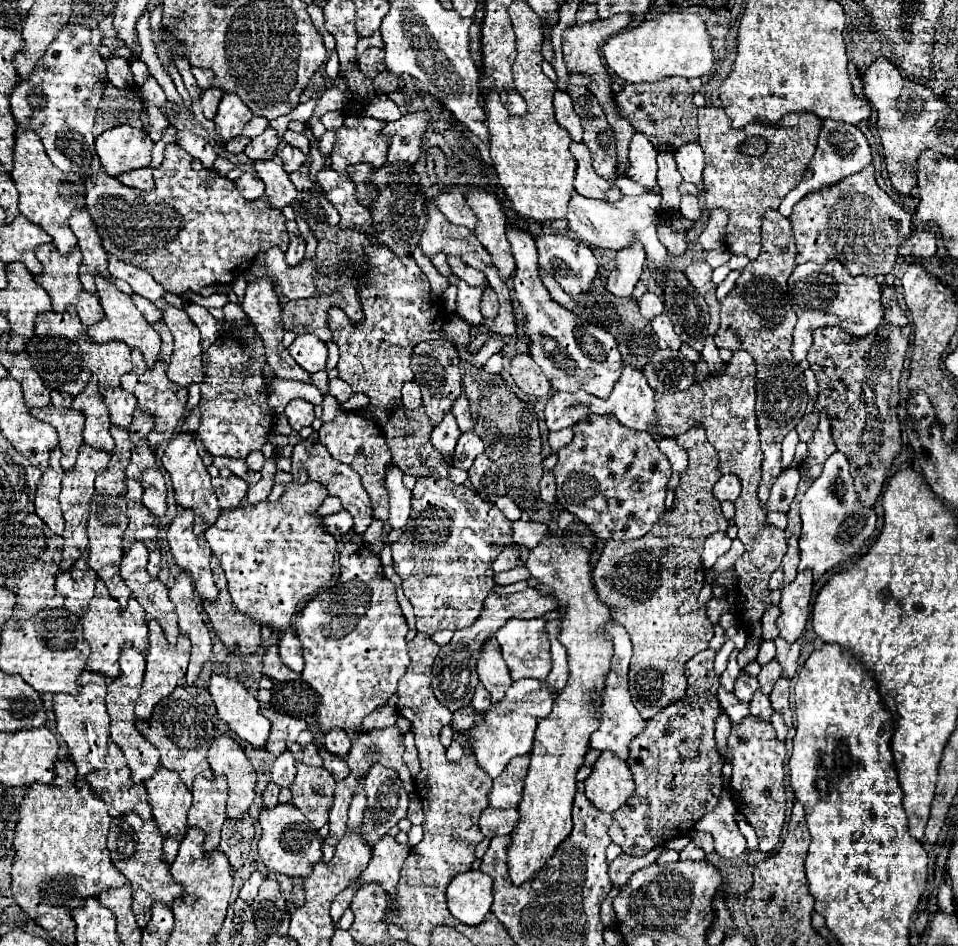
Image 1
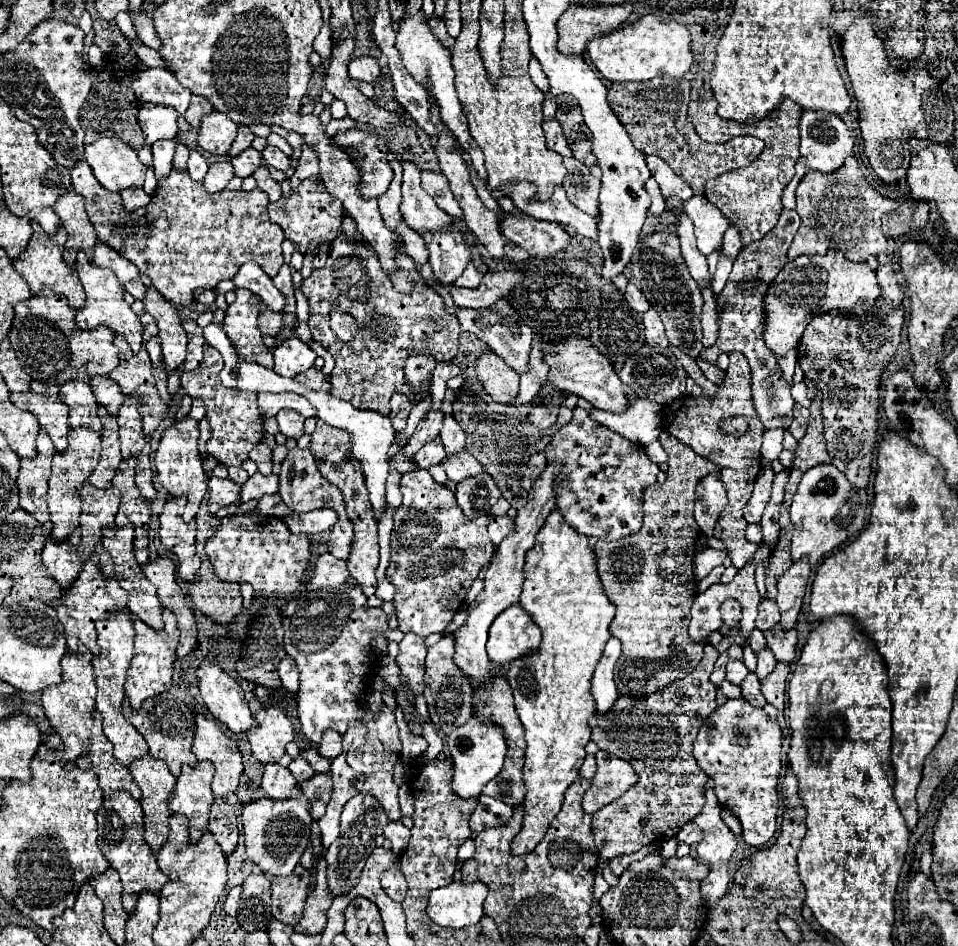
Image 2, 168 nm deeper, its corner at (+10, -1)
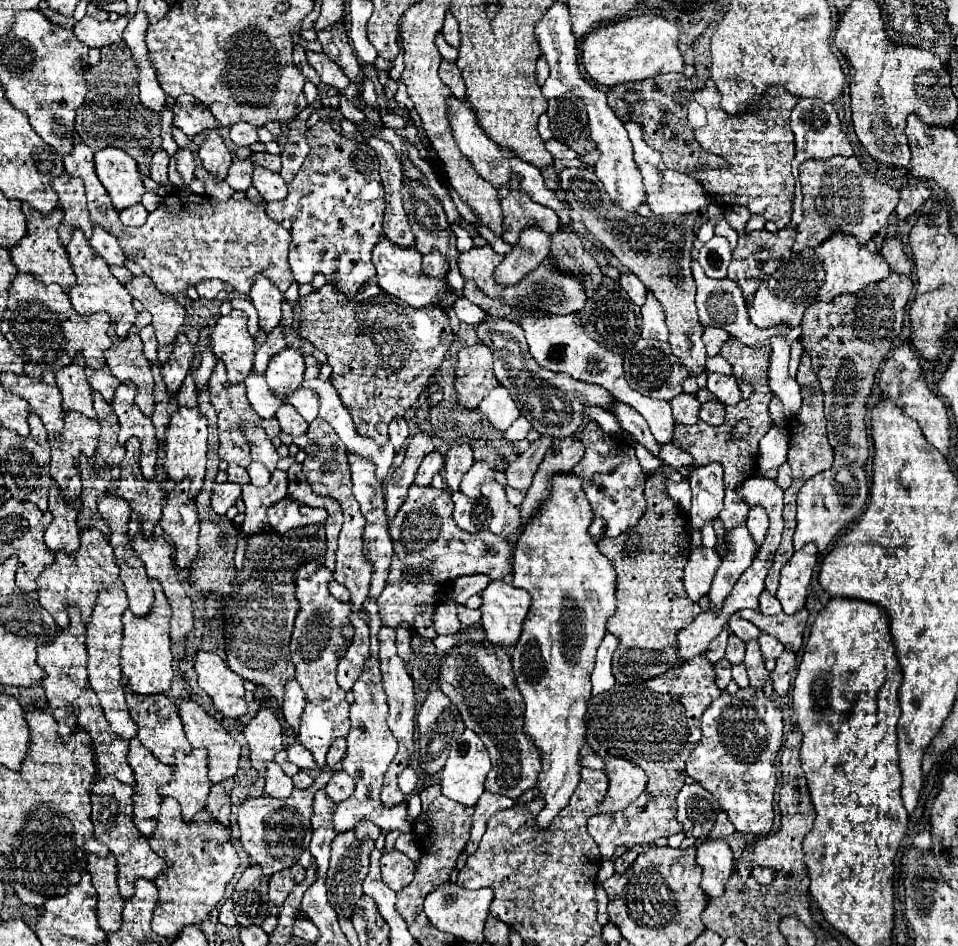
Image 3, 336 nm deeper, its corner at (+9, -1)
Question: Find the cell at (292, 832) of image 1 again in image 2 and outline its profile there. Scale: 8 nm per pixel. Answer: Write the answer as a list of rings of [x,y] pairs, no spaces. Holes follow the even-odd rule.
[[[296,793],[284,801],[260,799],[242,807],[246,855],[268,875],[290,875],[310,843],[312,815],[304,793]]]

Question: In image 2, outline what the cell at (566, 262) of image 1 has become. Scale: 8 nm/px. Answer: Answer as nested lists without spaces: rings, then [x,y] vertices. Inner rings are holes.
[[[506,213],[500,225],[506,239],[526,249],[532,257],[550,257],[568,245],[570,235],[558,223]]]

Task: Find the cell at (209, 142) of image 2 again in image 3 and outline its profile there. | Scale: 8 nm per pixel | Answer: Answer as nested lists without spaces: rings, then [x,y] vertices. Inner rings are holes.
[[[207,129],[207,139],[199,147],[199,159],[203,167],[213,173],[217,179],[227,177],[227,169],[233,161],[233,151],[225,145],[219,129]]]

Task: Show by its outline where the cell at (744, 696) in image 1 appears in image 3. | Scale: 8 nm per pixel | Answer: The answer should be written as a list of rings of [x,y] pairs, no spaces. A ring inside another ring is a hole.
[[[729,635],[729,647],[727,647],[727,659],[731,665],[737,665],[743,661],[745,655],[745,643],[741,639],[737,639],[737,635]]]

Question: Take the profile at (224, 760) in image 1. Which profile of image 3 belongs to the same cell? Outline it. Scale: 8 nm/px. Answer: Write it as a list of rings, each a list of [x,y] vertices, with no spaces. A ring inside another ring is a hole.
[[[181,701],[179,705],[179,715],[183,719],[185,735],[193,749],[205,747],[209,751],[209,779],[211,783],[221,783],[225,779],[231,779],[239,771],[239,757],[241,757],[241,747],[239,743],[223,729],[221,723],[217,723],[213,717],[209,717],[195,701]]]

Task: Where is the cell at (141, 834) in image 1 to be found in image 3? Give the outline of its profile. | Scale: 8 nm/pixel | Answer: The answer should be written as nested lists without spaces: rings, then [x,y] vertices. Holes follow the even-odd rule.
[[[105,777],[99,779],[91,789],[91,821],[95,825],[95,839],[105,843],[109,851],[117,859],[117,885],[123,899],[129,899],[129,895],[135,893],[135,881],[137,879],[149,879],[155,881],[161,871],[165,871],[165,861],[155,855],[149,847],[149,839],[141,835],[133,823],[133,787],[121,783],[119,779]]]

